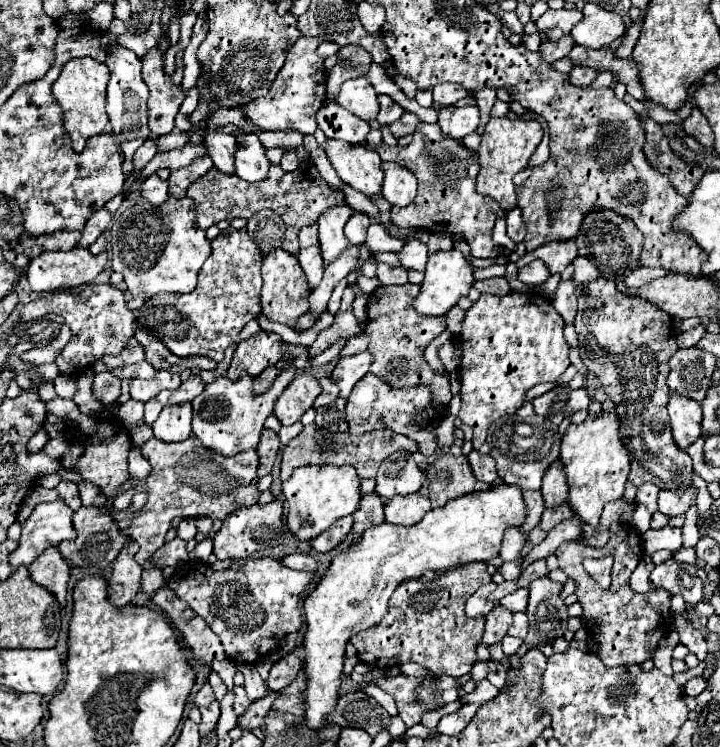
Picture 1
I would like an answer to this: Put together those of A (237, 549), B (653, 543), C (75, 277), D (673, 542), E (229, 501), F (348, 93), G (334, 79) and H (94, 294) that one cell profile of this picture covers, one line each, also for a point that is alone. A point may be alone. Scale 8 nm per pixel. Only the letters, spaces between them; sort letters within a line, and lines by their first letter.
A
B D
C
E
F
G
H

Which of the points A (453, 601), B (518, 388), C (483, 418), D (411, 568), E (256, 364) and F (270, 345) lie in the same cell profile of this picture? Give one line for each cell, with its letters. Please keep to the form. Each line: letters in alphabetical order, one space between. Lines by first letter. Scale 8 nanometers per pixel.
A
B C
D
E F

